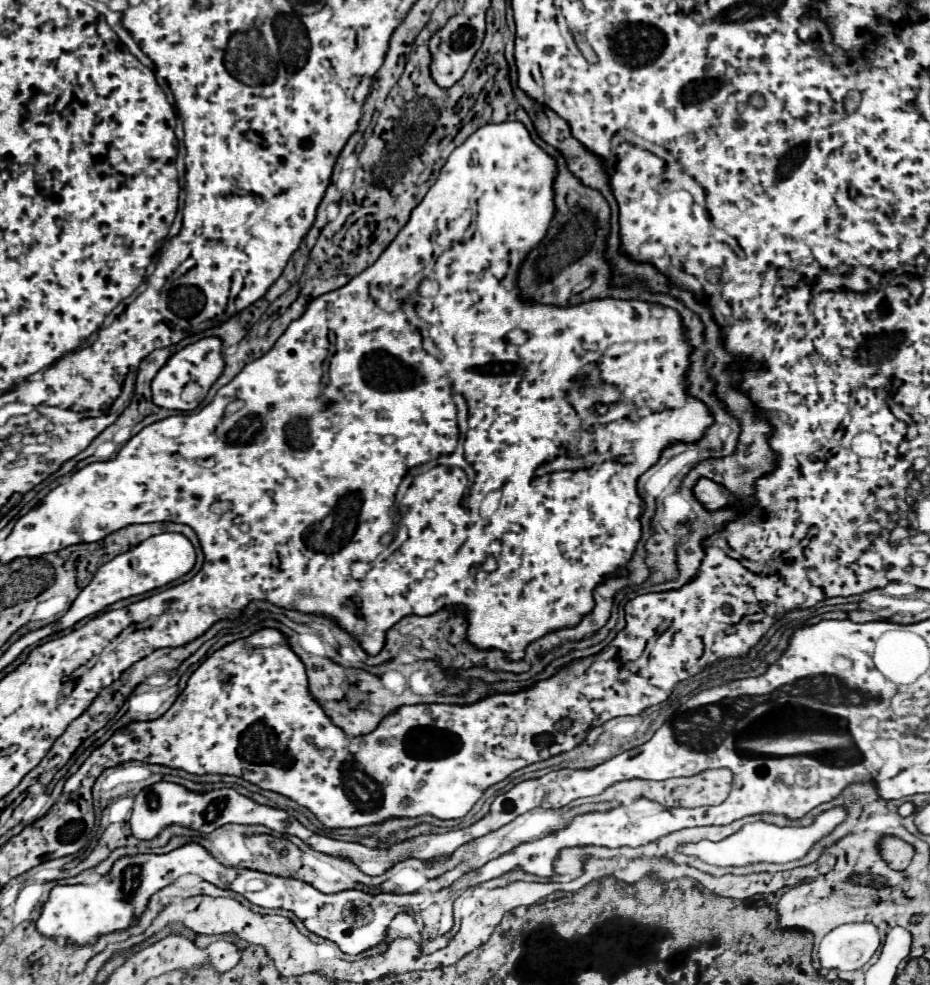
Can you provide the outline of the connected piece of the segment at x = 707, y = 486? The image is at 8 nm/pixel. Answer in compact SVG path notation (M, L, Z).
M700 479L694 493L704 503L706 509L720 509L726 505L738 505L738 501L722 485L718 485L710 479Z

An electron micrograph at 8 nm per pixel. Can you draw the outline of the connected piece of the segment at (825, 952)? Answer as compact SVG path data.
M848 923L832 929L818 947L824 969L862 969L880 947L878 929L872 923Z

